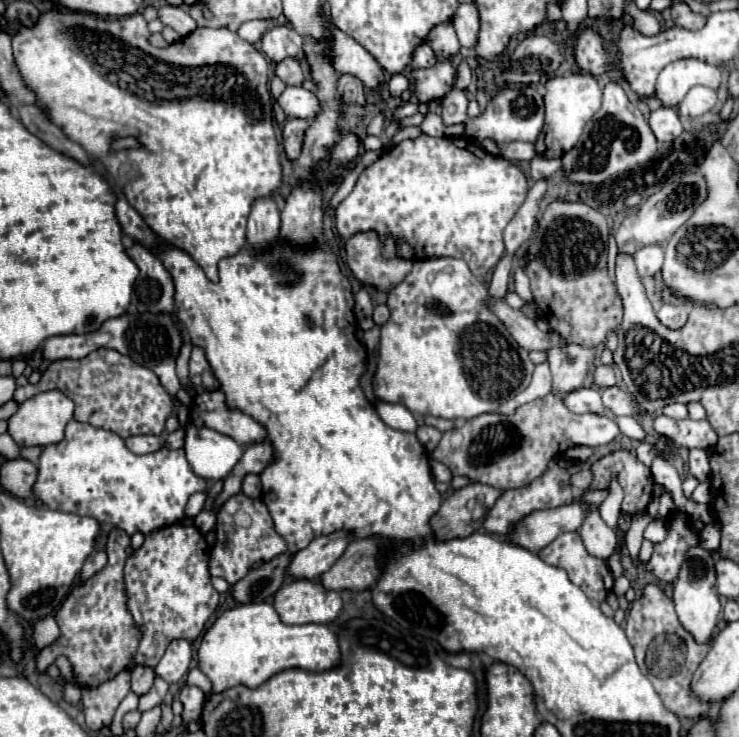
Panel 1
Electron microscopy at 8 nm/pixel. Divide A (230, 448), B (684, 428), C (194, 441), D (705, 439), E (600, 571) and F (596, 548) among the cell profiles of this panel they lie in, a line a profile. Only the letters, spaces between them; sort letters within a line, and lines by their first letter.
A C
B D
E
F

